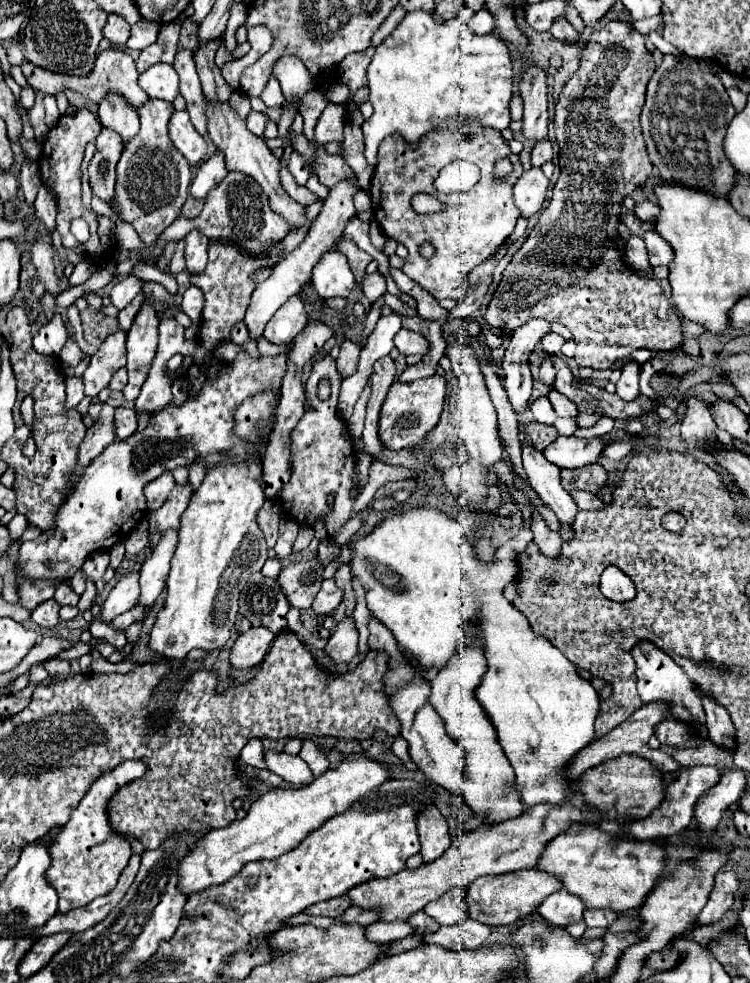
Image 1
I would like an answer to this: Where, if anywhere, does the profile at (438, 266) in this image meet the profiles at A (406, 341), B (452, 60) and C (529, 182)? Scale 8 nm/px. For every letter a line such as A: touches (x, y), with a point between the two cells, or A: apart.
A: apart
B: touches (405, 142)
C: touches (512, 194)

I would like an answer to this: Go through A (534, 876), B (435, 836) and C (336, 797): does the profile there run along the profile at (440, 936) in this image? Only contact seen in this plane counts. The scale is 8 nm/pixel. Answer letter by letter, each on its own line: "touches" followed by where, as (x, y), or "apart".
A: touches (480, 921)
B: apart
C: apart

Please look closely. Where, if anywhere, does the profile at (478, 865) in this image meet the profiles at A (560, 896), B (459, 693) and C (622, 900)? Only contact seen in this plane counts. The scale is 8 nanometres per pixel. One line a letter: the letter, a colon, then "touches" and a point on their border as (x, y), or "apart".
A: apart
B: touches (506, 820)
C: touches (554, 837)

